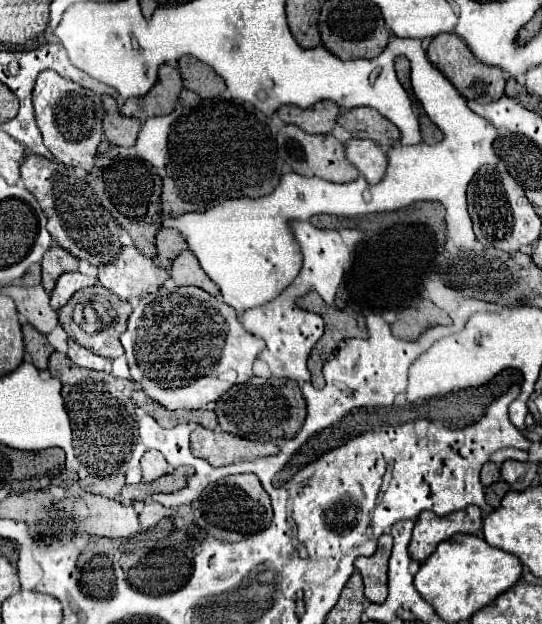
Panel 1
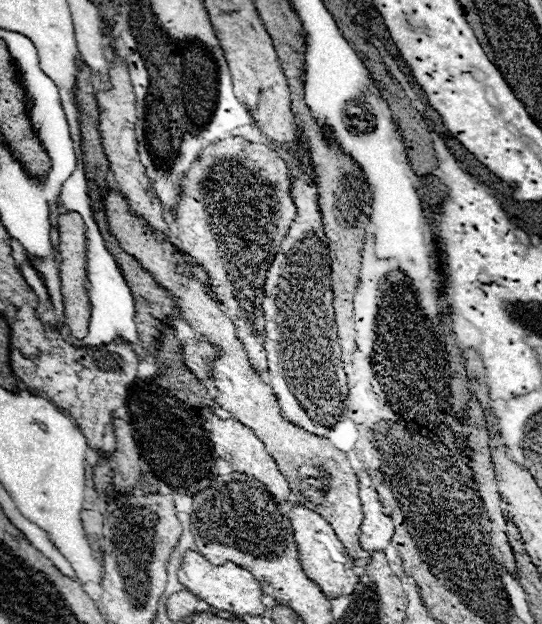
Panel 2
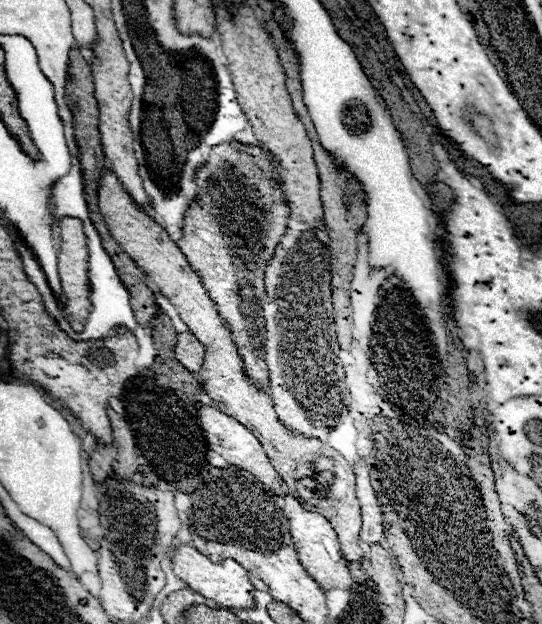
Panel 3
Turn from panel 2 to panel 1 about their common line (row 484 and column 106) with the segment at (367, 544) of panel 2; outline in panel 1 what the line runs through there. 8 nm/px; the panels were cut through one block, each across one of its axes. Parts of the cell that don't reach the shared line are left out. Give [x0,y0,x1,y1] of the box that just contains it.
[68,340,112,372]

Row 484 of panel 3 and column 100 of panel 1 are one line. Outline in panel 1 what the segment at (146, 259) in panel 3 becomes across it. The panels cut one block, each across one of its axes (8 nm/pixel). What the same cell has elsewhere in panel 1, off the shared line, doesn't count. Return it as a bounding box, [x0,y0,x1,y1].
[58,286,132,358]

